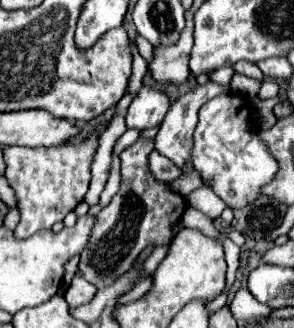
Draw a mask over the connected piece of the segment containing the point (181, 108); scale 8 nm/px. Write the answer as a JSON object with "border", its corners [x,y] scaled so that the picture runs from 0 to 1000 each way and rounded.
{"border":[[[735,253],[667,259],[626,296],[612,296],[578,338],[565,345],[544,399],[531,412],[531,460],[571,479],[605,515],[626,515],[633,497],[653,491],[653,442],[660,442],[660,393],[673,375],[680,326],[748,284],[769,284]]]}

